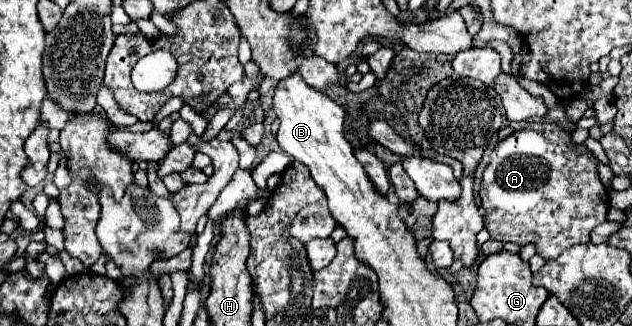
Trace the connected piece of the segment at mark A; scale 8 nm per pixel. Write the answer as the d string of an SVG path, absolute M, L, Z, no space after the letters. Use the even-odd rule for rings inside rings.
M533 121L523 129L517 129L493 149L491 161L485 169L485 179L481 181L479 199L491 239L511 241L517 245L535 243L539 255L547 261L557 259L567 247L589 243L591 231L605 221L609 209L607 189L597 175L597 159L593 153L583 145L573 145L569 133L559 125L541 121Z

